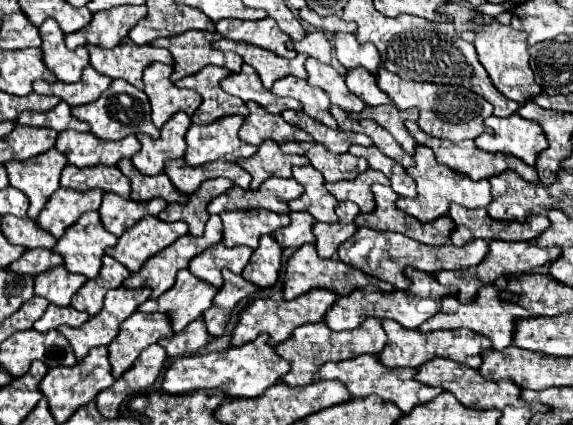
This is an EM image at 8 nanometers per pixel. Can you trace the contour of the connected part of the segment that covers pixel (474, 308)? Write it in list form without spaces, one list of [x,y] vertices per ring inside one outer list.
[[[495,284],[489,286],[481,286],[477,292],[477,298],[467,302],[467,304],[459,304],[453,296],[445,296],[441,302],[441,310],[431,316],[421,328],[419,332],[435,332],[435,330],[453,330],[454,328],[469,328],[475,334],[481,334],[485,338],[491,340],[491,346],[495,350],[507,348],[511,344],[511,334],[513,334],[513,322],[515,318],[525,316],[525,308],[521,308],[519,304],[511,302],[511,296],[497,290]]]

